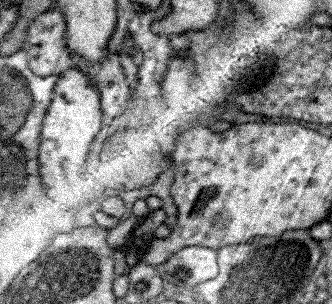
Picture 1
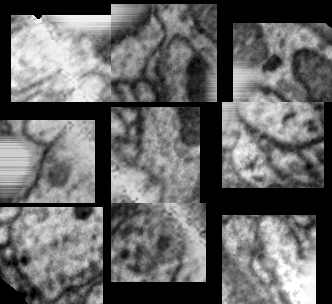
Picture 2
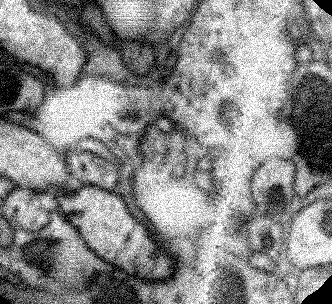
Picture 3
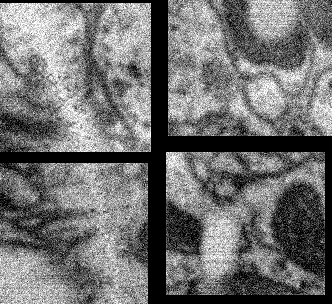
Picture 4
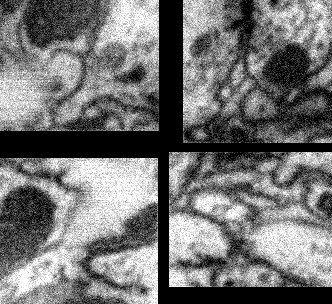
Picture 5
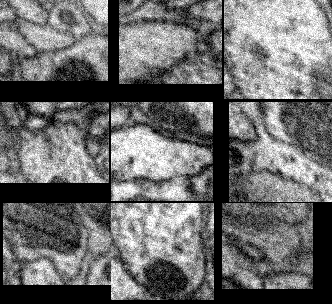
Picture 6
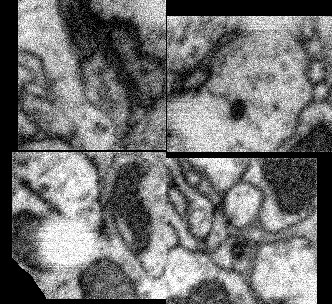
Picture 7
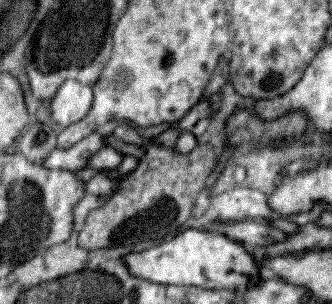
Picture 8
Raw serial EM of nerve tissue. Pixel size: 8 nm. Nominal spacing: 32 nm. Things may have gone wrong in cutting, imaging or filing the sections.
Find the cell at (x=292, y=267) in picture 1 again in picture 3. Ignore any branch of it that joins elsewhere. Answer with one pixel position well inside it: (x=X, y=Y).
(x=312, y=124)

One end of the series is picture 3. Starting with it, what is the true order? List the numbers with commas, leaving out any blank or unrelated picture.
3, 1, 5, 6, 4, 8, 2, 7

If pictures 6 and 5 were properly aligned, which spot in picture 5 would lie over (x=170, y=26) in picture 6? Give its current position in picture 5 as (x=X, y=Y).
(x=283, y=228)

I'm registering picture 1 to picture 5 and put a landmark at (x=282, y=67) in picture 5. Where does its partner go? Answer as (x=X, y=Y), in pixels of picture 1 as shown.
(x=249, y=75)

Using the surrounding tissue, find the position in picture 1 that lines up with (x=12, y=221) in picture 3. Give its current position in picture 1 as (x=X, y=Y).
(x=27, y=47)

